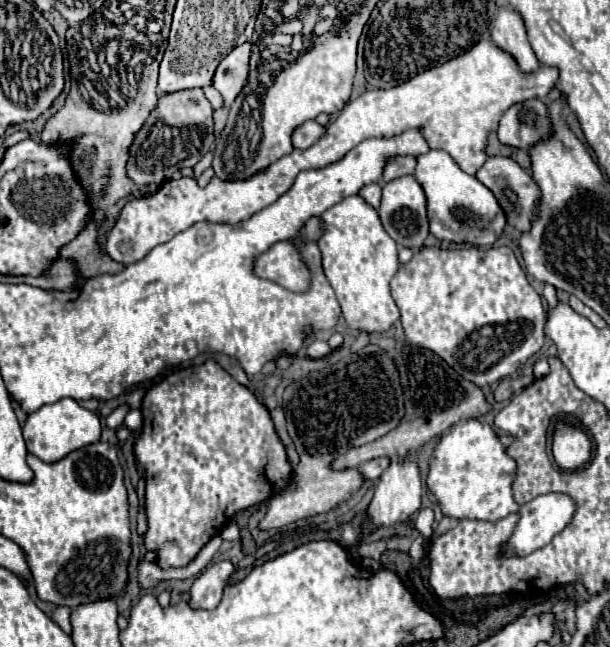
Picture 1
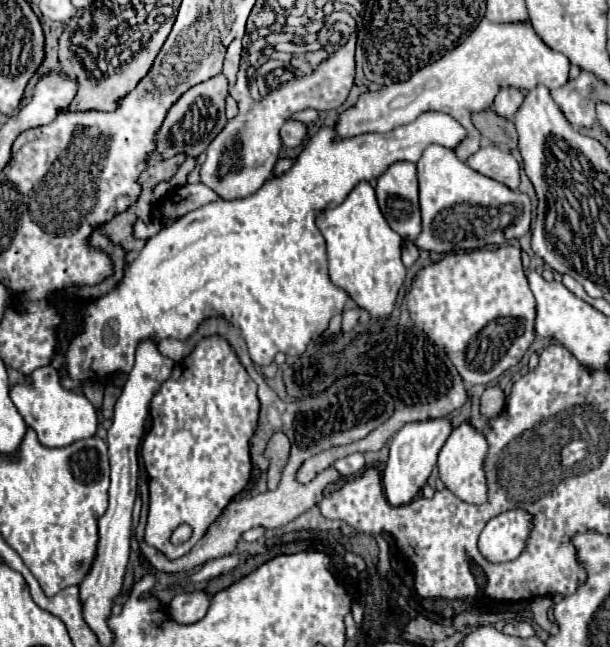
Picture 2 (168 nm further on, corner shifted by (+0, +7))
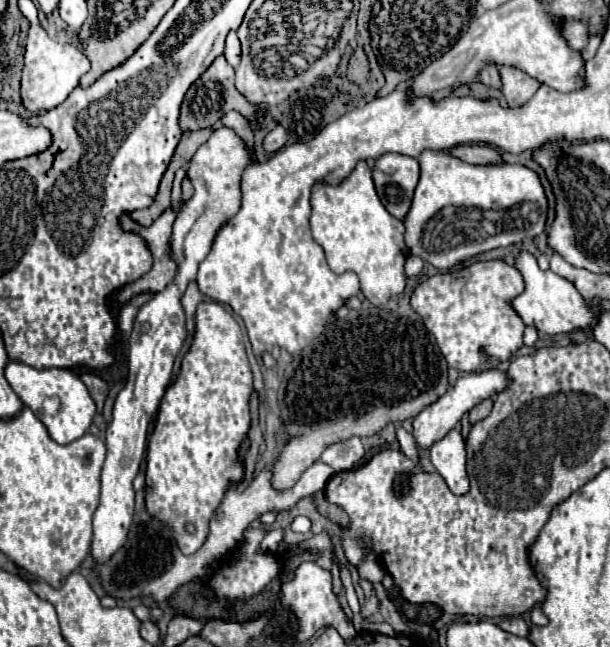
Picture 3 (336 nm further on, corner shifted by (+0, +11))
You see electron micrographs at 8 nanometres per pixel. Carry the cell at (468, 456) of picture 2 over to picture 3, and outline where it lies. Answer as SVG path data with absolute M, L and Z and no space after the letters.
M452 429L444 439L430 447L430 461L448 483L454 495L470 491L466 473L466 441L460 431Z

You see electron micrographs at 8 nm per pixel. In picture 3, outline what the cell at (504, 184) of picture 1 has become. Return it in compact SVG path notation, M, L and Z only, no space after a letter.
M458 145L458 147L452 147L450 153L466 163L472 163L472 165L500 165L500 163L504 163L498 149L494 149L490 145Z

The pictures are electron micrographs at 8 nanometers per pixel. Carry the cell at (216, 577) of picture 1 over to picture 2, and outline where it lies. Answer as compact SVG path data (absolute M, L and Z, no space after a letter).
M196 591L196 593L178 593L170 603L168 603L168 613L170 619L182 625L190 625L200 621L206 611L208 611L210 599L204 591Z

